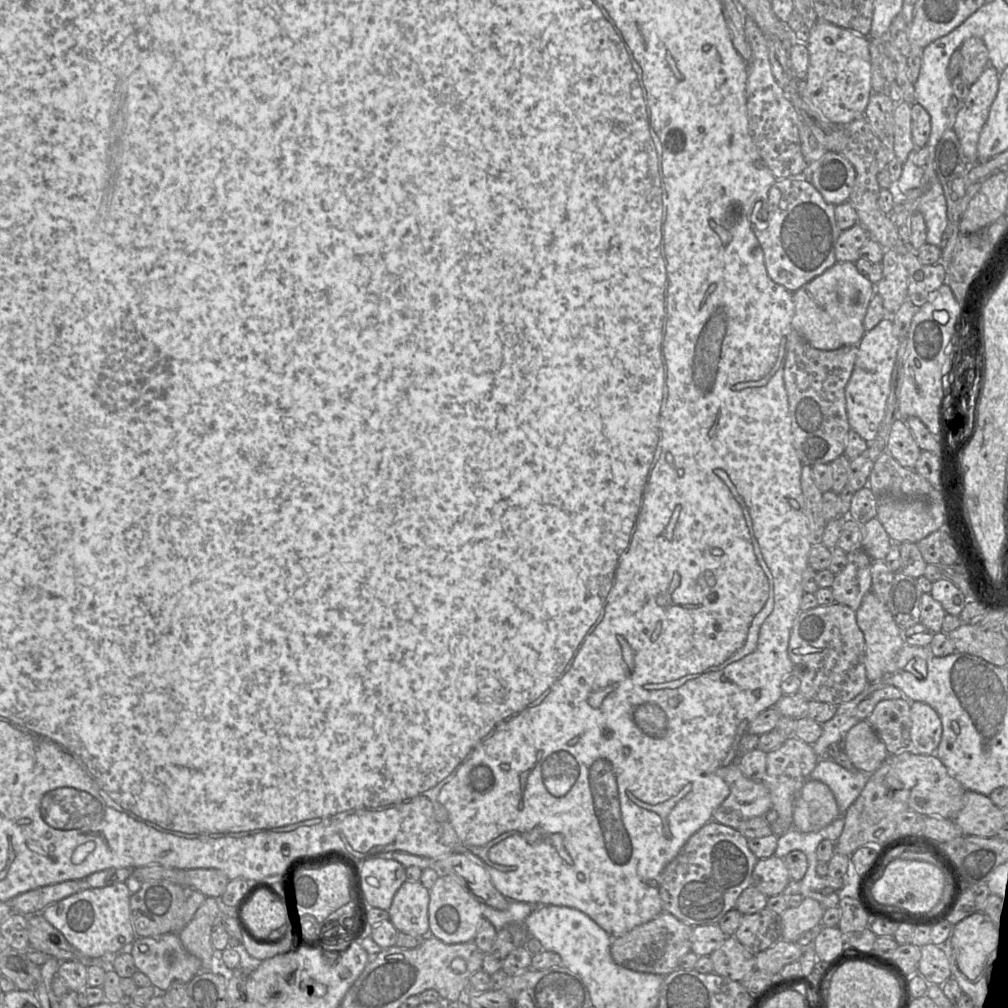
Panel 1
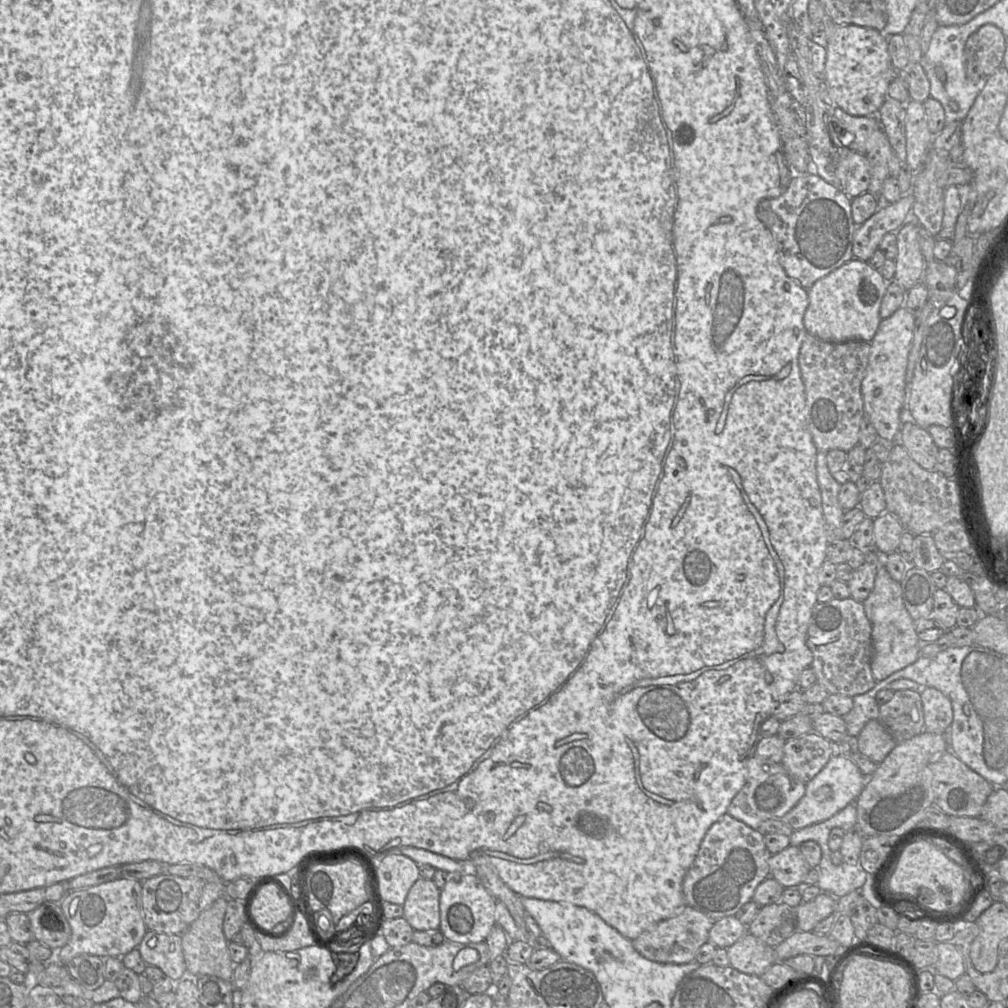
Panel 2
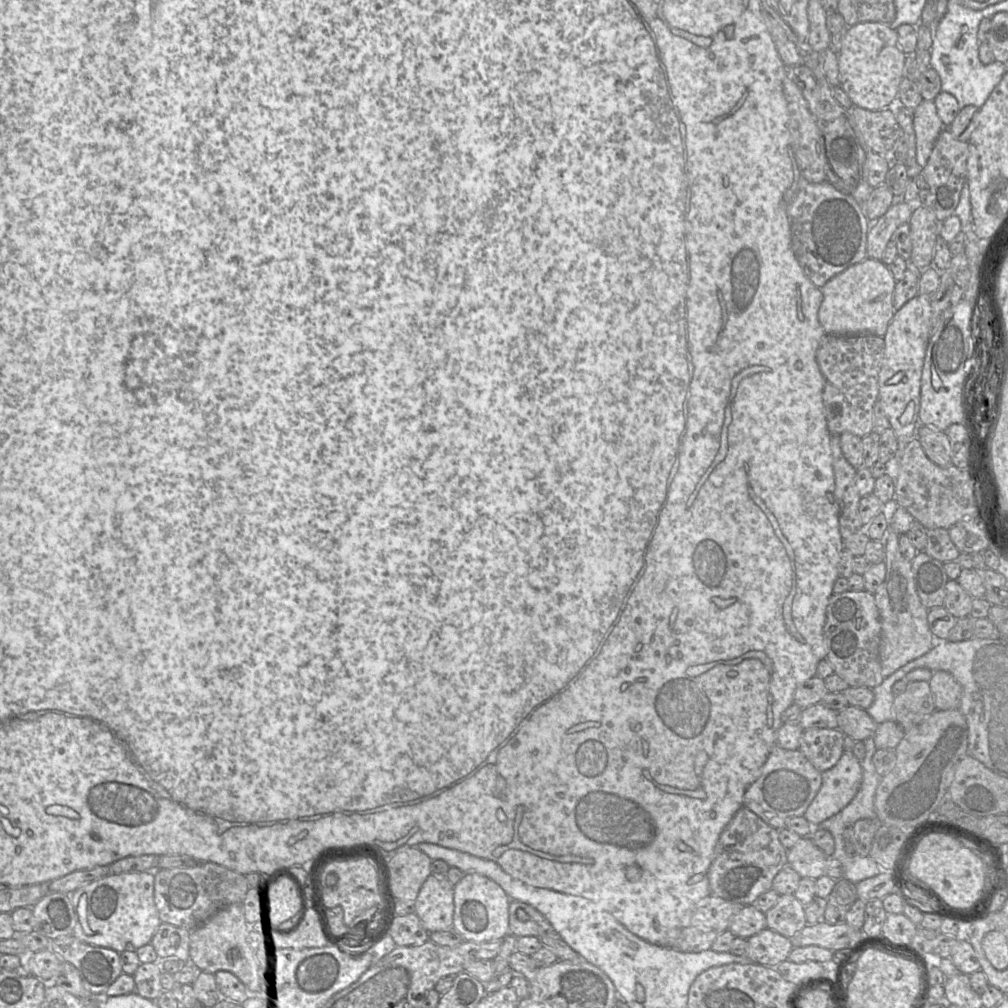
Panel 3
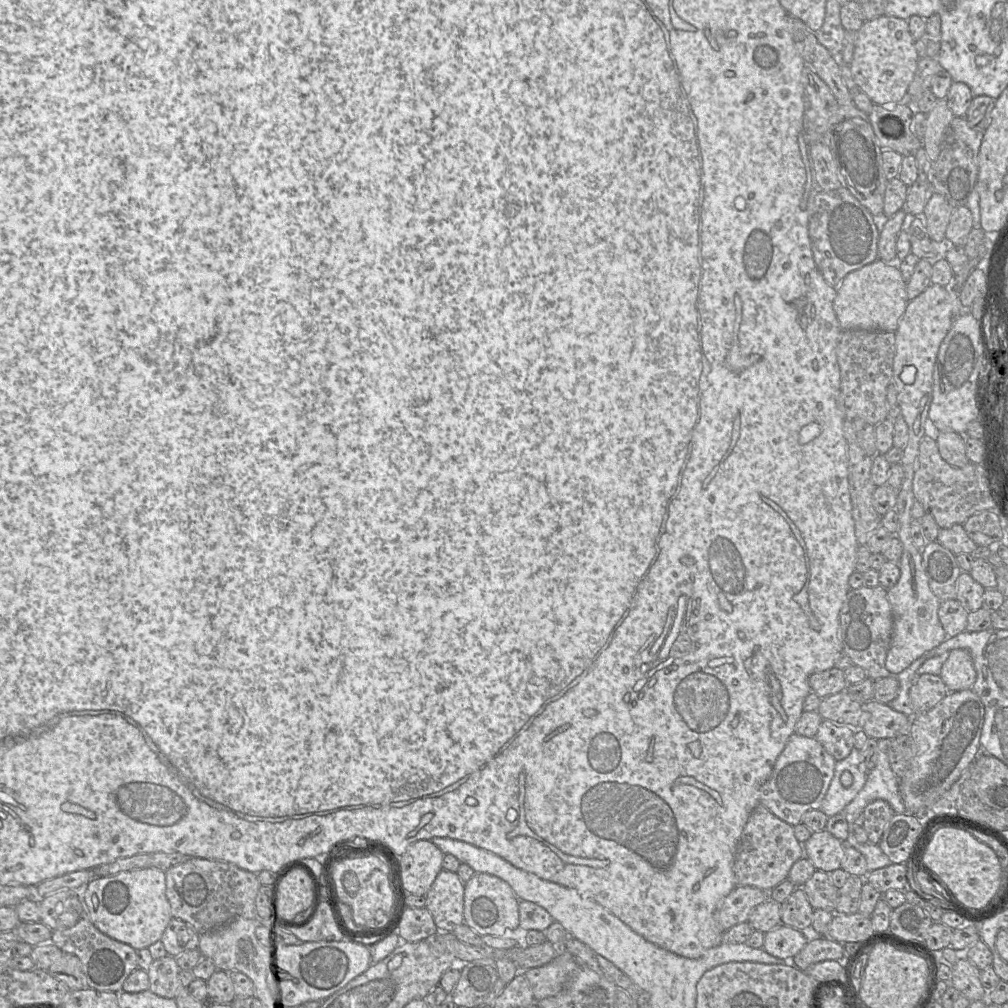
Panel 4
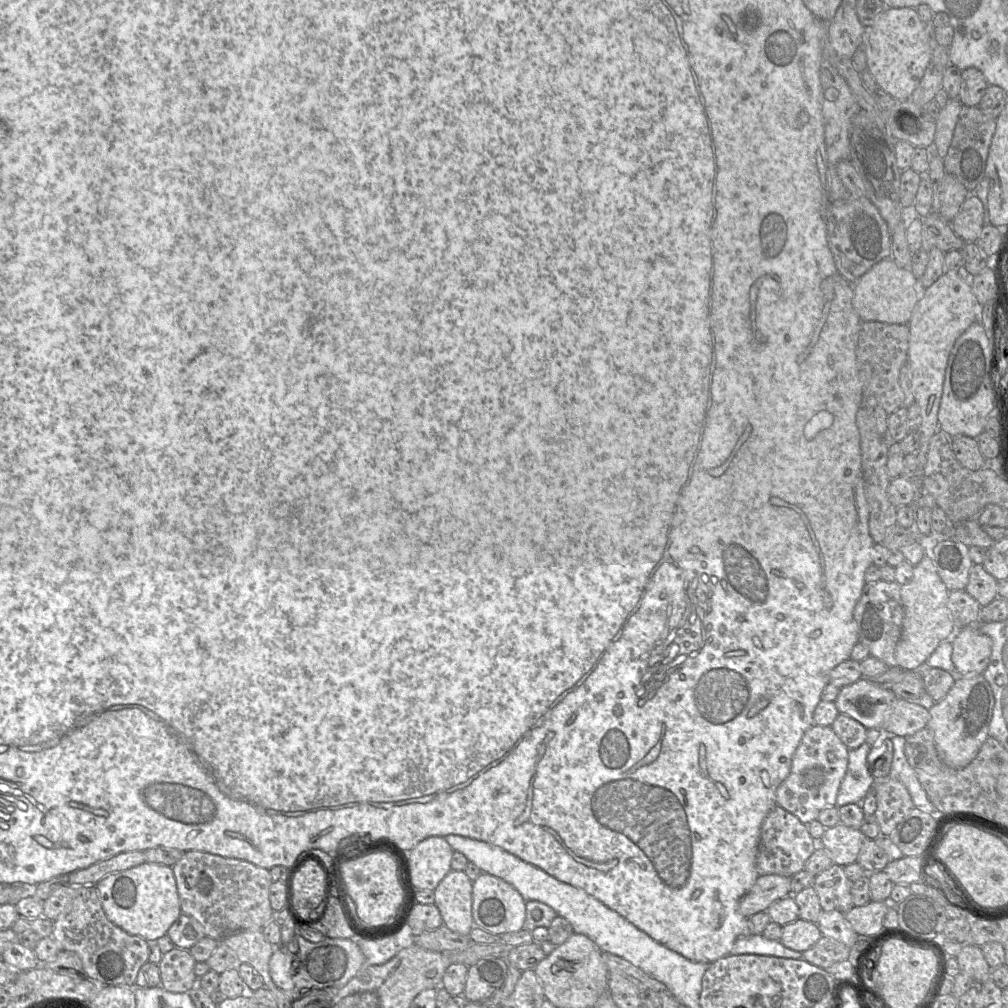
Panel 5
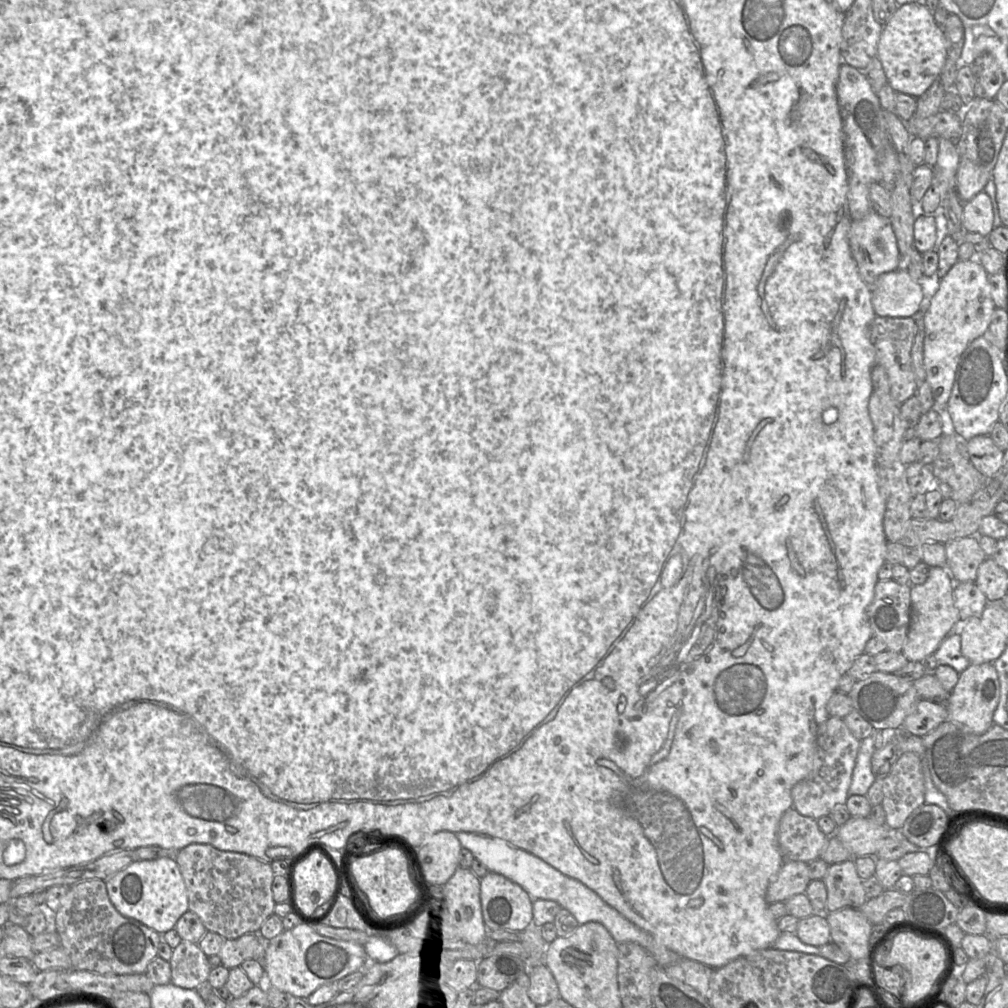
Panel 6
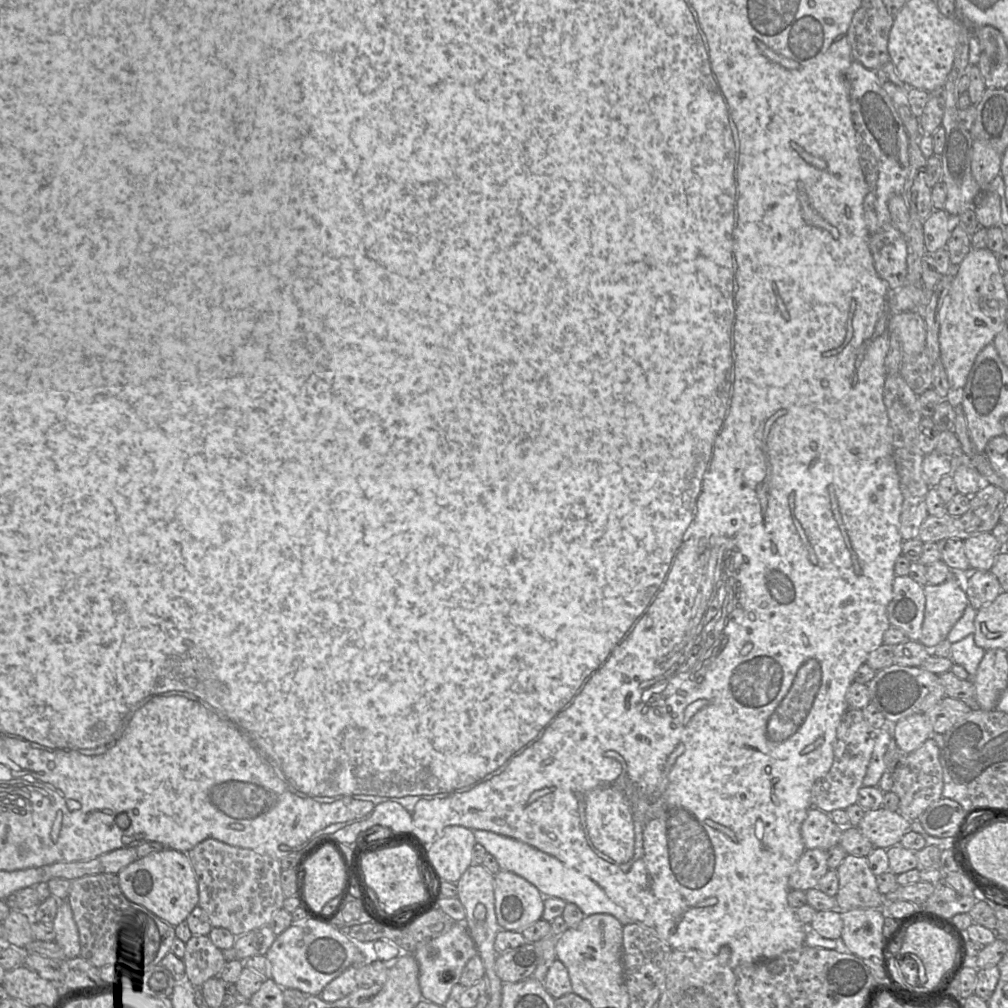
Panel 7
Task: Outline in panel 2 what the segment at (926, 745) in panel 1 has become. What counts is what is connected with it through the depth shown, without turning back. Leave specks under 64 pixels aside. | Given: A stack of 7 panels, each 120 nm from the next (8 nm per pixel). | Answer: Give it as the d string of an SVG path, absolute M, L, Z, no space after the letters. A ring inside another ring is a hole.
M926 687L920 695L924 712L924 731L946 734L953 720L950 699L932 687Z

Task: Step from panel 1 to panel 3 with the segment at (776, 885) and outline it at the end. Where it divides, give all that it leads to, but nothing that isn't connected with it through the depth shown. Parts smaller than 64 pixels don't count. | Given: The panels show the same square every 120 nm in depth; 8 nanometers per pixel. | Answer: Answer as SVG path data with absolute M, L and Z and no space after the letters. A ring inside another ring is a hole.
M811 837L801 838L788 850L788 866L793 868L801 878L817 880L826 874L829 857L813 842Z

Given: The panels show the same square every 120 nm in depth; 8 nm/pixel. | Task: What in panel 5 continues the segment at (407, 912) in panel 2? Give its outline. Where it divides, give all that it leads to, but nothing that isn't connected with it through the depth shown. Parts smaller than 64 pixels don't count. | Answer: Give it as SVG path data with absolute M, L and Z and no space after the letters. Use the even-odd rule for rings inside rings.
M453 870L434 889L434 904L441 913L444 926L467 936L474 927L472 890L473 881L466 873Z

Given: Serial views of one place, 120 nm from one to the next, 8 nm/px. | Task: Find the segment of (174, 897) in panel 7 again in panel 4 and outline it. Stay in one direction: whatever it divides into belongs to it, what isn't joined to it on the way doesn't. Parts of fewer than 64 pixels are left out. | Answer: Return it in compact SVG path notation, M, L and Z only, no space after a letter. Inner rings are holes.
M147 867L95 877L81 890L81 899L86 915L98 930L135 950L148 948L161 940L172 919L166 897L166 874L157 868Z

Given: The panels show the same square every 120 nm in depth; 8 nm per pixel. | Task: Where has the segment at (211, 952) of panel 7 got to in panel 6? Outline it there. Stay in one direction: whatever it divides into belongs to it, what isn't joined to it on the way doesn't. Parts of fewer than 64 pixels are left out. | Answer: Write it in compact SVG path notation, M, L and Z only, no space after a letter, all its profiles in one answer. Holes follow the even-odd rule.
M182 940L169 960L171 983L185 989L197 989L207 981L212 969L208 959L197 943Z

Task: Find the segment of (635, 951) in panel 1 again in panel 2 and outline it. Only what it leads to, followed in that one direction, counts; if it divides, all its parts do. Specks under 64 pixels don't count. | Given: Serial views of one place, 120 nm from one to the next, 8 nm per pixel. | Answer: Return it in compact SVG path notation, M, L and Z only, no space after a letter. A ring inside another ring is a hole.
M685 906L679 913L659 922L632 939L635 950L648 960L659 963L684 964L695 959L698 949L708 942L714 922L696 909Z

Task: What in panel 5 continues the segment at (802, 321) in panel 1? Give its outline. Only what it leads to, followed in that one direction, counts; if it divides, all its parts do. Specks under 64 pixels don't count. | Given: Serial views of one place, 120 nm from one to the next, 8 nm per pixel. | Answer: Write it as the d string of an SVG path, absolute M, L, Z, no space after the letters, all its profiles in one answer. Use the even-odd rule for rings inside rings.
M885 258L853 283L853 306L862 321L908 323L919 300L916 282L917 278L909 268L901 267L893 258Z

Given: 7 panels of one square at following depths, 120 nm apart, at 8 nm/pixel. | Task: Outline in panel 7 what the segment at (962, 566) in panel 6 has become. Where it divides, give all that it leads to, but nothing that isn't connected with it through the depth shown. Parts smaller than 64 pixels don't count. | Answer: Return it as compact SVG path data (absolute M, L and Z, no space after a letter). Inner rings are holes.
M991 532L979 533L964 540L965 555L970 568L976 570L990 570L1003 547Z

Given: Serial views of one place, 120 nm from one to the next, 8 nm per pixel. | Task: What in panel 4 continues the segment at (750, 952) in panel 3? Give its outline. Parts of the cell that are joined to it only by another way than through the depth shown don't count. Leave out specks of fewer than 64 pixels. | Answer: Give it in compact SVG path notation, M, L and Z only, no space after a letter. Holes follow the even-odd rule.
M780 925L765 933L762 948L776 958L793 958L808 941L809 933L790 926Z

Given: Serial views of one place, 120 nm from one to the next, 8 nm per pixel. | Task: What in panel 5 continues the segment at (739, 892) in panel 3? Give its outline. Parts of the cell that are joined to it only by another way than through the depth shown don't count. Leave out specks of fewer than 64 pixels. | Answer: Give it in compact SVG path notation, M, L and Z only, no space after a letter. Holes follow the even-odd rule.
M775 805L764 817L759 833L756 870L759 876L775 874L791 877L801 870L816 850L818 842L812 838L807 826L794 814Z

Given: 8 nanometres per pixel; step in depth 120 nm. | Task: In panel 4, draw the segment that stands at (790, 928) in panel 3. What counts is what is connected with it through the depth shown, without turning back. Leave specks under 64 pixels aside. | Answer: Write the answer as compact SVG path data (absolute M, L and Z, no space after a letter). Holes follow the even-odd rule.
M802 888L796 890L780 905L782 925L810 933L813 907Z

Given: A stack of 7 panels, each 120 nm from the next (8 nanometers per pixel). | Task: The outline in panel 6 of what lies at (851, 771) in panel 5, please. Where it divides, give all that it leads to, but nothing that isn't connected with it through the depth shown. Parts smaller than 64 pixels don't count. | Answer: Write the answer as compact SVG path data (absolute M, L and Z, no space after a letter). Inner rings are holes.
M872 736L861 741L848 790L849 796L866 796L869 788L875 782L876 776L872 771L871 764L875 750L874 738Z

